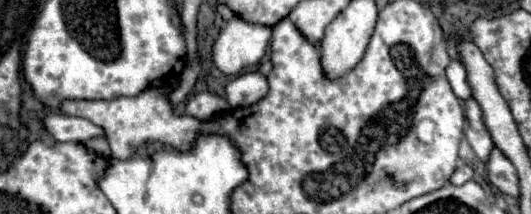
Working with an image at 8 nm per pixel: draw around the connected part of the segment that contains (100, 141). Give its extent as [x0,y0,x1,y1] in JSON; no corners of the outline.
[86,136,110,158]

